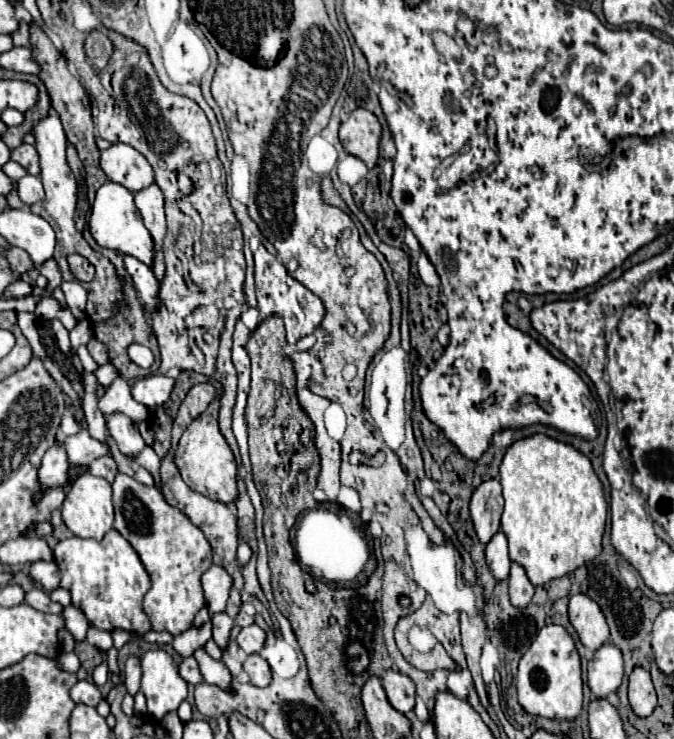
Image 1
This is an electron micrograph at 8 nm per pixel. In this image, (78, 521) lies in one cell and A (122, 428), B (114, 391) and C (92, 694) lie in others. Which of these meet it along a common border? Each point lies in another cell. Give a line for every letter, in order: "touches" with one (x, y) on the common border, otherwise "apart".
A: apart
B: apart
C: apart

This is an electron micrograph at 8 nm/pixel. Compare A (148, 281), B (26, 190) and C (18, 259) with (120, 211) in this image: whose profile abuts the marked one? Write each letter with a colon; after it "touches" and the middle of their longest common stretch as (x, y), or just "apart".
A: touches (137, 258)
B: apart
C: apart

